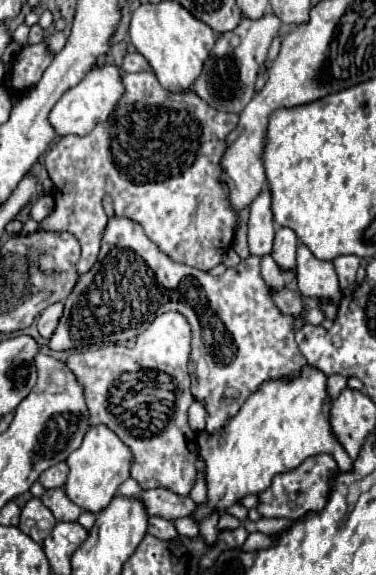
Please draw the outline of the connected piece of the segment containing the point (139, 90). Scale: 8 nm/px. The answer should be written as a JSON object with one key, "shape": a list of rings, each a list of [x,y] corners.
{"shape":[[[153,71],[125,73],[123,85],[125,95],[107,121],[83,137],[61,137],[45,153],[45,167],[55,183],[55,209],[41,221],[41,229],[73,233],[81,243],[83,261],[79,263],[79,273],[85,273],[99,255],[101,235],[107,225],[103,197],[109,195],[115,203],[115,213],[141,223],[149,239],[153,239],[165,255],[189,267],[209,271],[221,263],[221,257],[231,249],[231,241],[235,239],[235,209],[227,205],[227,193],[223,193],[223,185],[219,185],[219,157],[223,157],[221,141],[235,129],[239,115],[217,109],[209,113],[209,105],[193,89],[181,93],[165,91]]]}

